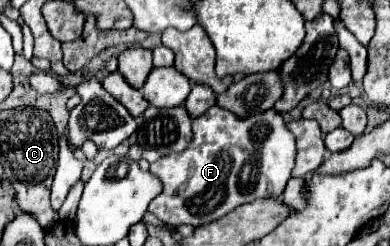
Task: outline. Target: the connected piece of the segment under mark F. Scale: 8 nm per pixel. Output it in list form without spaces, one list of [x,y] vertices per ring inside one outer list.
[[[212,106],[202,116],[192,120],[194,138],[188,144],[188,150],[178,154],[168,154],[156,162],[150,164],[150,172],[162,178],[164,190],[158,194],[152,204],[150,212],[158,216],[166,224],[190,224],[190,226],[202,226],[212,220],[222,218],[224,214],[232,212],[234,208],[258,200],[258,198],[278,198],[282,196],[286,182],[290,180],[290,172],[294,168],[296,158],[296,146],[292,132],[286,130],[286,124],[282,116],[276,110],[266,110],[262,114],[252,114],[246,118],[238,118],[226,108]]]

